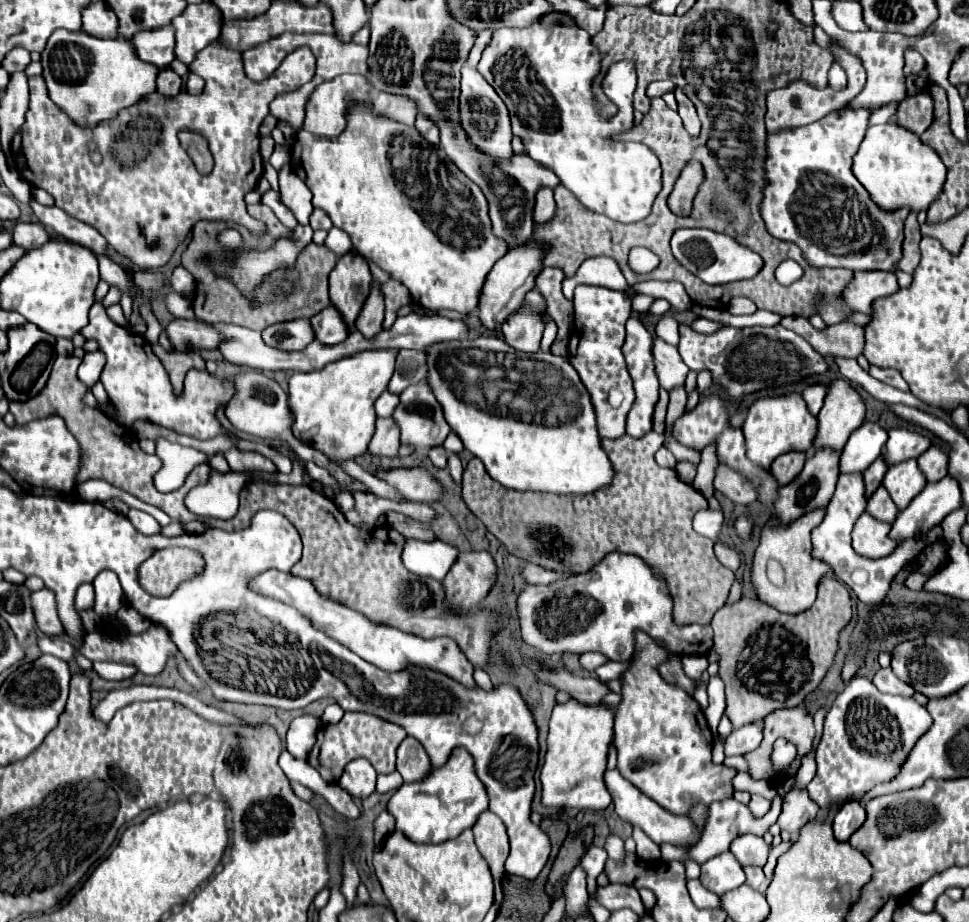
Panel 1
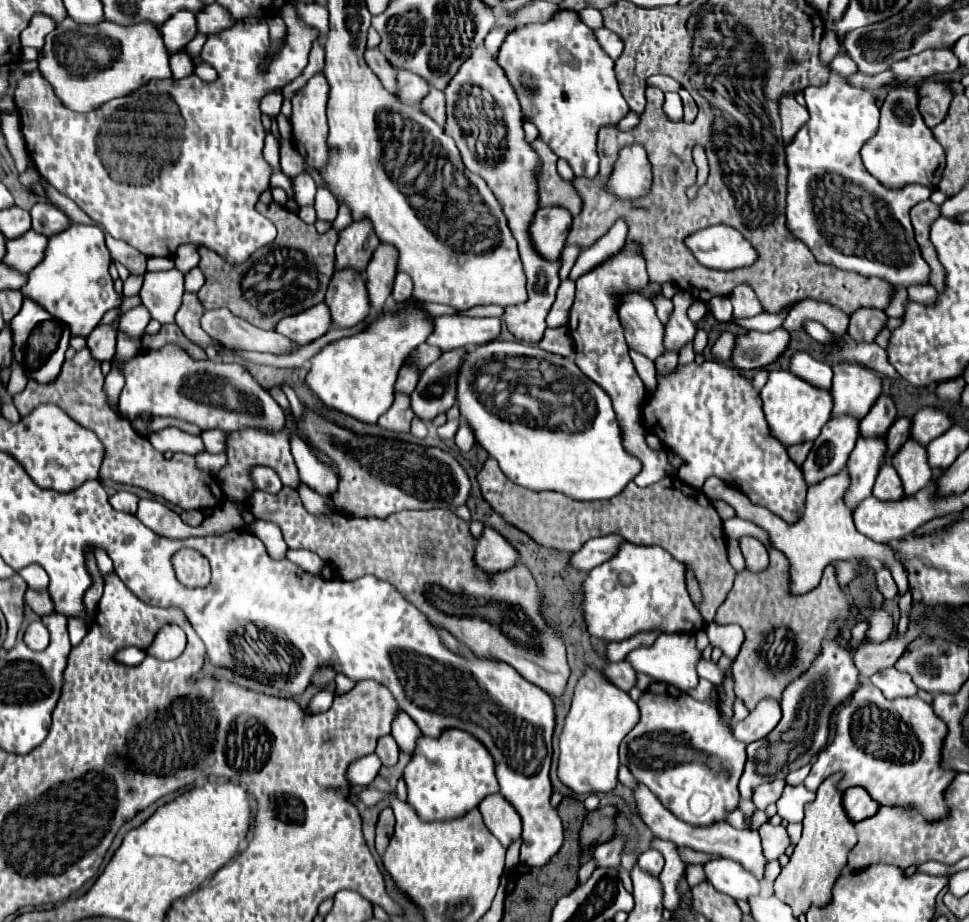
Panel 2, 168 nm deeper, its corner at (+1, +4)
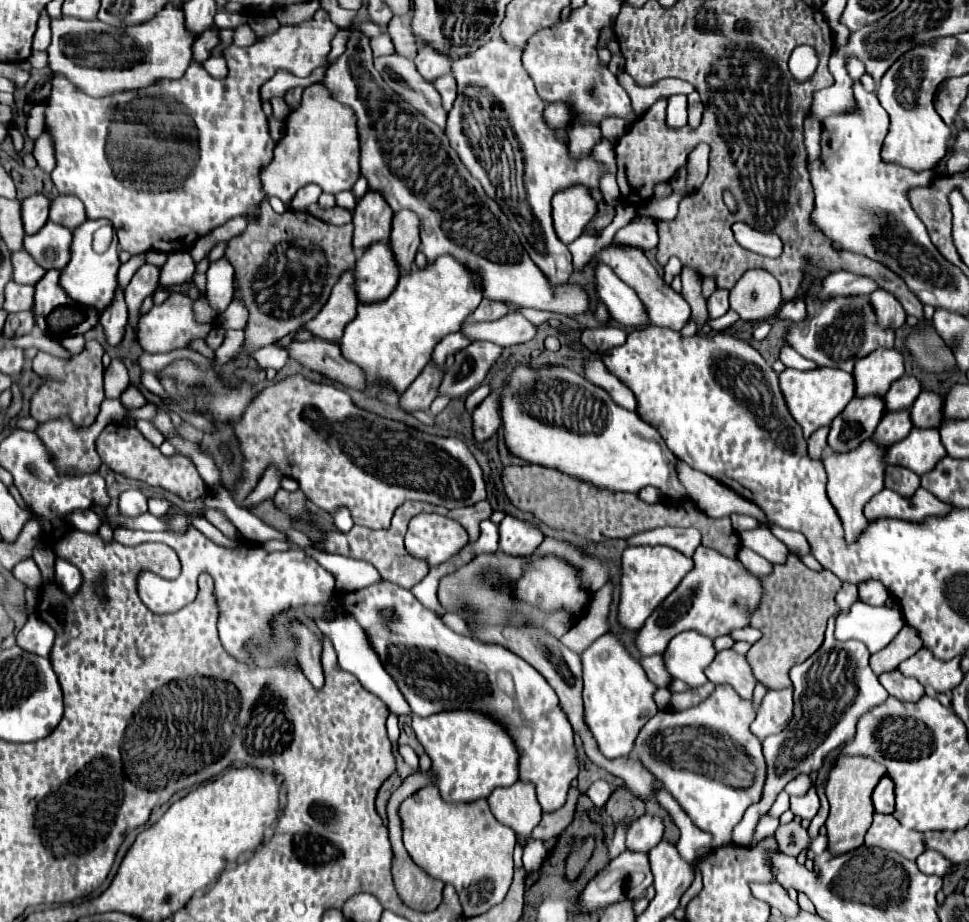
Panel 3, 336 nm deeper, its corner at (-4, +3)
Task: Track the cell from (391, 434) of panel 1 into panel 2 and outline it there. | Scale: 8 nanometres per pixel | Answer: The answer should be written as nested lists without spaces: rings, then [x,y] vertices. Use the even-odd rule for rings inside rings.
[[[399,393],[395,395],[395,403],[391,405],[391,409],[387,413],[383,413],[383,417],[379,417],[379,425],[389,429],[389,431],[397,431],[397,433],[407,433],[411,419],[415,417],[413,409],[411,409],[411,399],[407,393]]]

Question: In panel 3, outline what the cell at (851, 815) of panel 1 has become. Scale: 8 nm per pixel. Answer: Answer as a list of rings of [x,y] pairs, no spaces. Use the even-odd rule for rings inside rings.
[[[882,776],[880,782],[876,784],[874,792],[872,792],[872,806],[874,812],[880,814],[892,814],[892,780],[888,776]]]

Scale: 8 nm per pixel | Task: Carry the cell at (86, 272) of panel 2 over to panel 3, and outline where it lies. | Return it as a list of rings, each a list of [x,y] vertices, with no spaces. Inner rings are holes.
[[[86,220],[82,226],[78,226],[72,234],[72,246],[70,246],[70,260],[66,264],[66,268],[60,272],[60,286],[62,290],[80,306],[88,308],[88,310],[96,310],[98,314],[102,314],[116,296],[116,274],[118,274],[118,242],[116,238],[112,240],[110,248],[104,254],[94,252],[92,248],[92,236],[100,226],[106,226],[106,220]]]

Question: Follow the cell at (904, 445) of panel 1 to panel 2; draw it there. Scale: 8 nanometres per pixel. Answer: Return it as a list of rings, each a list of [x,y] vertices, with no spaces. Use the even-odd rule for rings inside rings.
[[[925,407],[913,415],[911,439],[927,445],[953,425],[953,417],[941,407]]]

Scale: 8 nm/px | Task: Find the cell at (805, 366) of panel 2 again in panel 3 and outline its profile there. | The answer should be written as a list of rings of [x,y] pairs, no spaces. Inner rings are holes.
[[[784,346],[780,352],[780,360],[784,362],[786,368],[796,368],[796,370],[816,370],[818,364],[806,360],[802,354],[794,352],[792,346]]]

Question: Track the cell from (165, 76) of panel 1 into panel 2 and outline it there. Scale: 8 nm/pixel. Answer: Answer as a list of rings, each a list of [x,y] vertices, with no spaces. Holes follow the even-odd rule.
[[[185,49],[173,53],[169,61],[171,61],[171,71],[173,71],[173,77],[175,77],[175,79],[187,77],[187,75],[191,75],[193,69],[195,69],[193,59],[191,59],[191,55],[189,55]]]

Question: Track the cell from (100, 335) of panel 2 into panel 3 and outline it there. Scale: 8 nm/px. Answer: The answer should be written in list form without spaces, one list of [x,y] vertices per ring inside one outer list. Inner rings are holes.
[[[118,288],[116,302],[112,302],[112,306],[108,306],[108,310],[104,310],[104,314],[100,316],[100,326],[104,328],[104,336],[110,346],[118,346],[122,342],[124,328],[128,322],[128,308],[122,296],[124,292],[122,288]]]

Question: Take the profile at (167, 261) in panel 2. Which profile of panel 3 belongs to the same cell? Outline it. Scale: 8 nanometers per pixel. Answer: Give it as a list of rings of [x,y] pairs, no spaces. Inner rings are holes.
[[[188,252],[170,254],[166,264],[160,268],[158,286],[160,288],[170,288],[170,286],[182,284],[182,282],[190,280],[192,274],[194,274],[194,262],[192,262],[192,256]]]

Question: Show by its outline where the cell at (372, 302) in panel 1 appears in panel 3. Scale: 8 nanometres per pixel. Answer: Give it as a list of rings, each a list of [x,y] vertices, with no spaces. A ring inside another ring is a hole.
[[[400,210],[400,214],[394,216],[388,244],[396,264],[400,266],[400,272],[408,274],[412,270],[412,262],[420,244],[416,230],[416,214],[412,214],[410,210]]]

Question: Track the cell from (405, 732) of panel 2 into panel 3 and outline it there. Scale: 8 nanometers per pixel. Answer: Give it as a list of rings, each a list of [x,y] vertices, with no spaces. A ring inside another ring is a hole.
[[[340,614],[338,618],[334,618],[330,622],[328,620],[318,620],[318,628],[332,642],[332,646],[334,646],[334,650],[338,654],[338,664],[340,664],[342,670],[352,672],[366,690],[374,692],[388,706],[388,710],[392,714],[396,714],[398,718],[402,718],[402,716],[408,718],[410,716],[410,706],[404,702],[404,696],[400,694],[398,686],[392,682],[388,672],[382,668],[376,654],[372,654],[372,648],[368,646],[366,632],[360,630],[360,626],[356,626],[356,622],[352,622],[352,618],[348,618],[346,614]]]

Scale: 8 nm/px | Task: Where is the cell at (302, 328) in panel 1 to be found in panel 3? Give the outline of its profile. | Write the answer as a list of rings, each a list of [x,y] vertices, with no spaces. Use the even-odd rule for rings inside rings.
[[[348,272],[332,288],[328,302],[324,304],[324,310],[320,310],[316,318],[312,318],[302,328],[308,330],[314,338],[340,340],[344,326],[356,316],[356,306],[358,306],[358,300],[354,294],[354,278]]]

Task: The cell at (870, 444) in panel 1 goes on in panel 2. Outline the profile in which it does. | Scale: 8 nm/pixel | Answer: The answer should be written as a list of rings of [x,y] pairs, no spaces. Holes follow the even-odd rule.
[[[881,395],[871,411],[861,419],[861,435],[865,437],[873,437],[873,435],[883,435],[889,431],[889,427],[893,425],[897,417],[897,407],[891,395]]]

